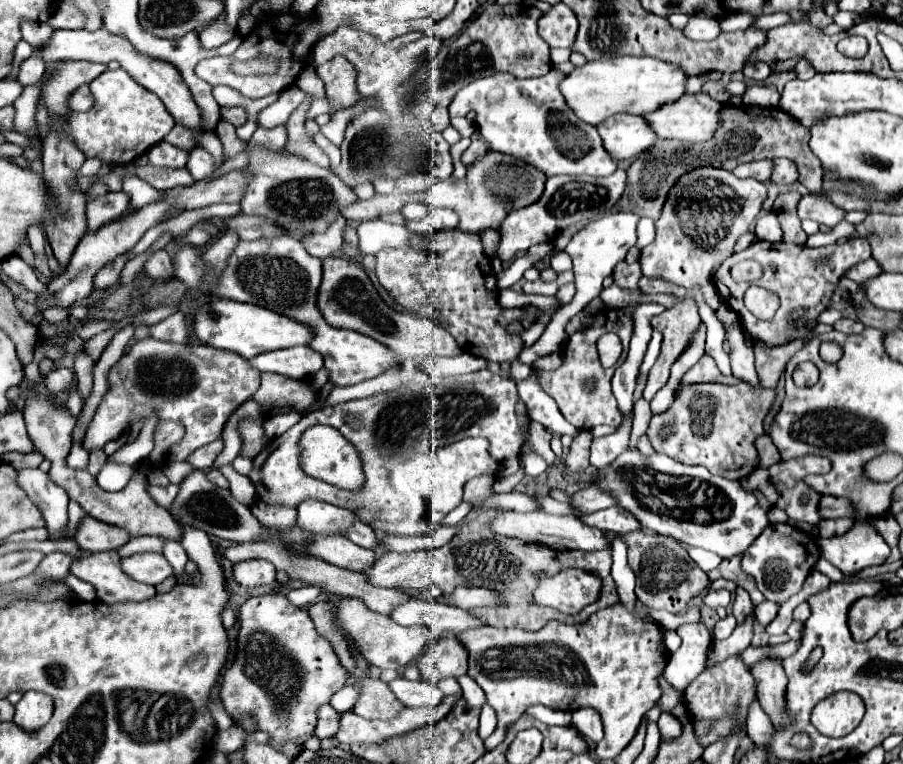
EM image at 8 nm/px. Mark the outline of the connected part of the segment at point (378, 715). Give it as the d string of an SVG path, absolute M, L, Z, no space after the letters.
M360 679L352 683L362 689L362 695L354 705L354 713L364 719L394 719L404 707L380 679Z

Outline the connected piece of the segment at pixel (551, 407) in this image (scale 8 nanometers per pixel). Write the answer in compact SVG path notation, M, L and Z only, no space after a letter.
M532 369L532 373L526 381L518 383L518 393L528 407L528 415L532 421L538 421L554 435L570 435L570 437L578 435L578 429L564 419L564 415L558 411L554 399L550 395L546 395L542 391L542 387L538 385L536 369Z

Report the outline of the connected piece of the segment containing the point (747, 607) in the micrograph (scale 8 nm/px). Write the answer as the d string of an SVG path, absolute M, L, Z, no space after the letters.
M738 587L734 593L736 593L736 597L734 597L734 611L732 611L732 613L734 613L734 617L736 617L738 625L740 625L740 623L744 623L746 617L752 615L754 605L752 605L752 601L750 601L750 595L748 595L744 589Z

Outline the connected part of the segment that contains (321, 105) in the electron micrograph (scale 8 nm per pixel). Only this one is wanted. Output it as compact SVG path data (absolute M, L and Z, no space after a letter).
M318 99L312 103L312 107L306 111L306 119L316 119L320 113L332 113L330 105L328 105L328 99Z

